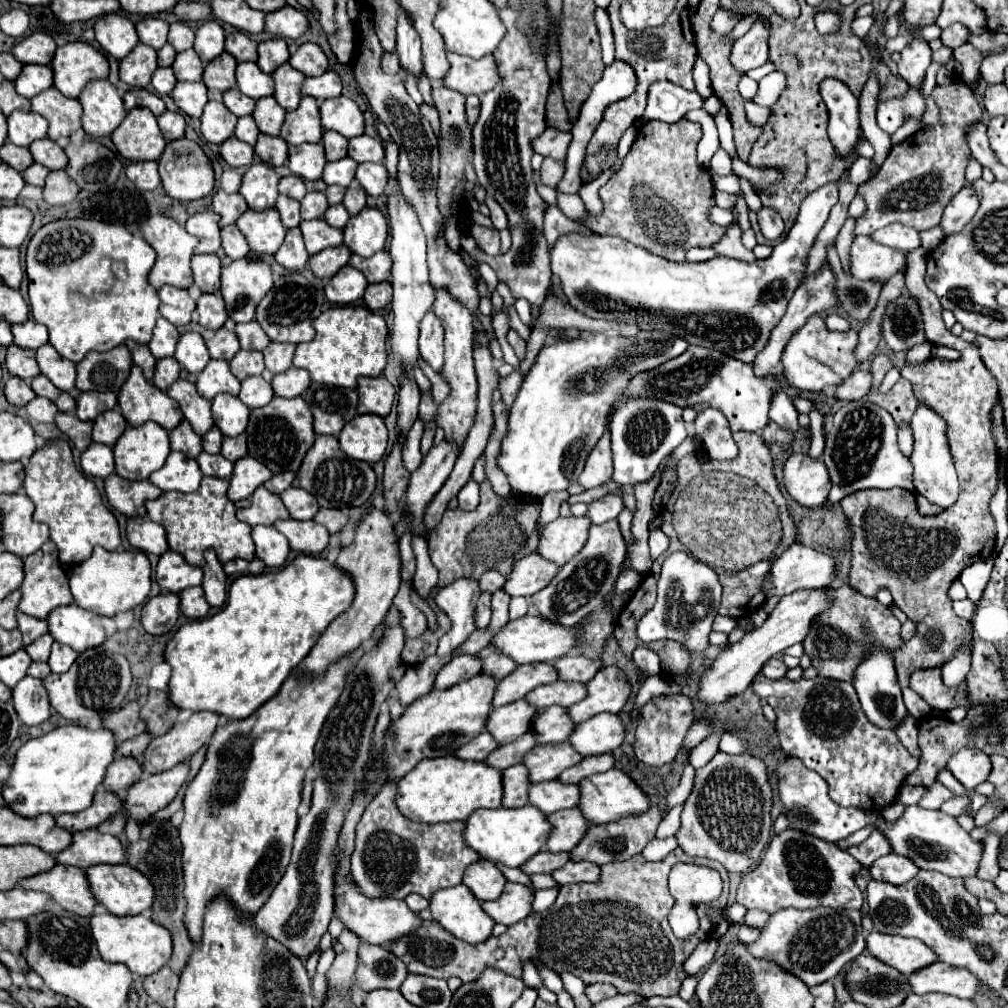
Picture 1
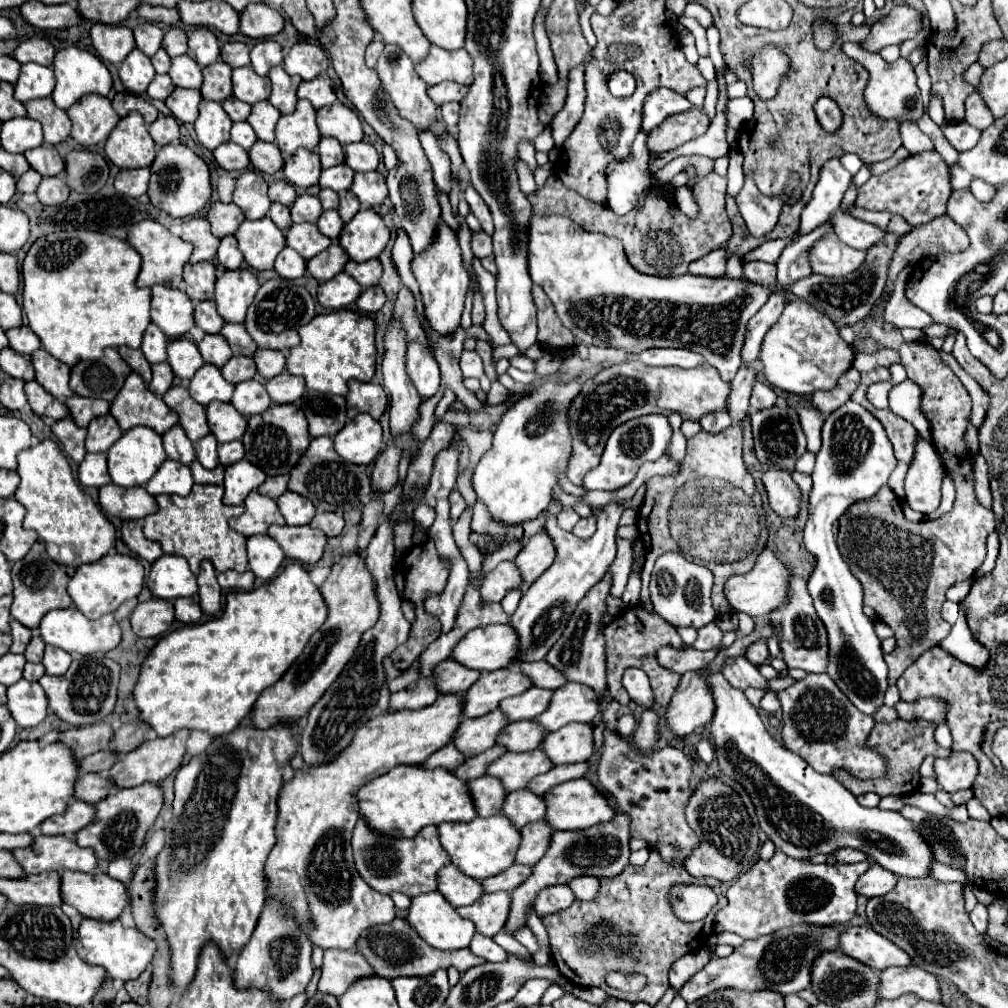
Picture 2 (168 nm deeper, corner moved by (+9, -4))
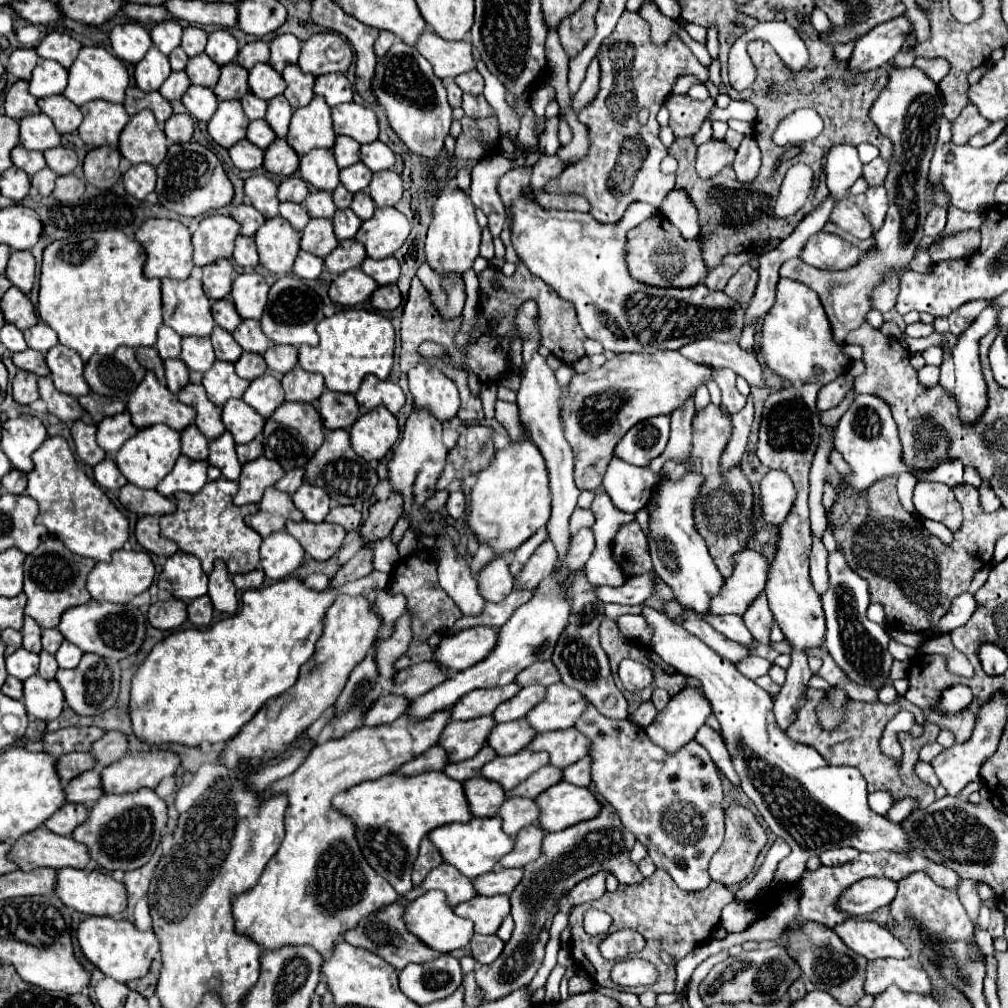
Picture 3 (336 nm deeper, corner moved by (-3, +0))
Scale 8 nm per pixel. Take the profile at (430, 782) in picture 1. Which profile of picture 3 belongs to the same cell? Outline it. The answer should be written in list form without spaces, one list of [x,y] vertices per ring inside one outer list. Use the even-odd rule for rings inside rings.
[[[440,771],[420,773],[412,777],[384,775],[374,781],[364,781],[332,799],[332,809],[348,817],[356,825],[356,839],[370,867],[384,877],[396,893],[404,895],[412,889],[410,873],[418,857],[418,845],[432,829],[448,823],[464,823],[472,819],[468,801],[464,801],[462,783],[444,777]]]

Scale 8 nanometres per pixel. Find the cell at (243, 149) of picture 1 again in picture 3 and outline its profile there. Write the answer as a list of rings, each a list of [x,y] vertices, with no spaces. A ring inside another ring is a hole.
[[[242,139],[240,143],[230,147],[230,159],[232,163],[242,171],[252,171],[262,165],[262,149],[252,145],[248,139]]]

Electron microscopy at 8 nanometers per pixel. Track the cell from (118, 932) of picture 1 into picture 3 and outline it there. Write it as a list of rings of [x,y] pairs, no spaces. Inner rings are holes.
[[[86,917],[78,925],[76,939],[82,949],[82,955],[106,977],[112,977],[120,983],[144,977],[150,969],[154,953],[160,949],[160,943],[156,941],[152,931],[140,931],[134,923],[114,917]]]

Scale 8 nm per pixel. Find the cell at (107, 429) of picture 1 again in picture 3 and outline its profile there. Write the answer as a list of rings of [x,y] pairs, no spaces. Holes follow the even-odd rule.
[[[118,413],[112,417],[104,417],[104,421],[98,423],[98,445],[114,455],[130,437],[136,435],[136,427],[130,421],[130,413]]]

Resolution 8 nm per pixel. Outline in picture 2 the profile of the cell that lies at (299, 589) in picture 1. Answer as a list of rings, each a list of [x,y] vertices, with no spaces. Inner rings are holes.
[[[300,563],[288,565],[266,587],[252,591],[230,591],[226,595],[224,615],[208,623],[188,625],[164,635],[142,663],[134,699],[144,721],[166,737],[180,729],[202,729],[212,737],[226,735],[252,711],[260,693],[274,685],[286,669],[298,659],[310,637],[322,627],[328,617],[328,605],[320,589],[310,581],[308,571]]]

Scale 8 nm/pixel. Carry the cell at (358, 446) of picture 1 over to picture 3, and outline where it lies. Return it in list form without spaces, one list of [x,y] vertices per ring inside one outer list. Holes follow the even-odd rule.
[[[376,407],[366,415],[360,415],[350,427],[352,447],[364,459],[382,459],[398,441],[400,425],[392,413],[384,407]]]

